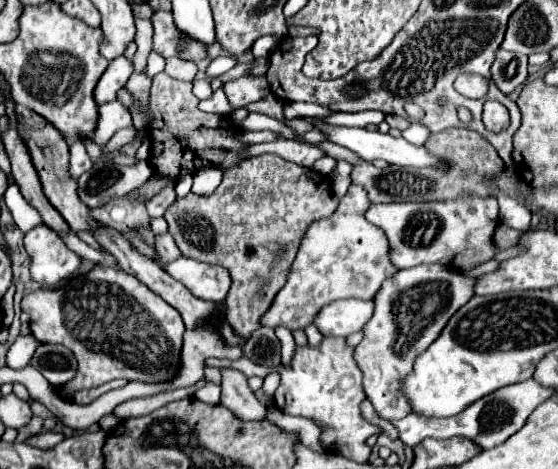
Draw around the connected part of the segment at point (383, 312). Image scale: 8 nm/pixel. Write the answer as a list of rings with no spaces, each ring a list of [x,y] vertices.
[[[421,264],[421,266],[413,266],[413,268],[407,268],[407,270],[395,272],[377,290],[377,294],[373,298],[373,302],[375,302],[373,316],[363,326],[363,340],[355,348],[355,362],[357,362],[357,366],[359,366],[361,374],[363,374],[365,394],[371,400],[375,412],[381,418],[393,422],[393,420],[403,418],[403,416],[407,416],[411,412],[411,406],[407,404],[407,400],[399,392],[399,378],[403,378],[405,374],[409,374],[409,370],[413,366],[413,360],[435,342],[435,338],[441,334],[441,330],[449,322],[449,318],[465,302],[469,302],[469,298],[473,296],[473,284],[475,284],[473,278],[465,278],[461,272],[451,270],[447,266]]]

